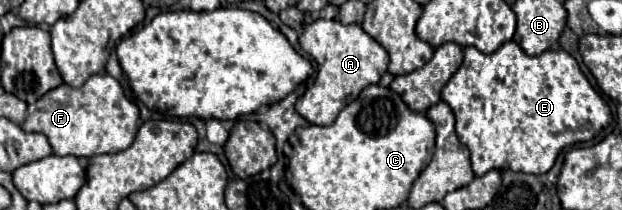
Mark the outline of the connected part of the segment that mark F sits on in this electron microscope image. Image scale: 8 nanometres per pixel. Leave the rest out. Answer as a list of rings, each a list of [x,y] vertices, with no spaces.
[[[94,74],[80,88],[62,84],[44,94],[36,102],[36,110],[24,120],[22,130],[44,134],[56,156],[116,154],[126,150],[138,132],[138,108],[110,74]]]

